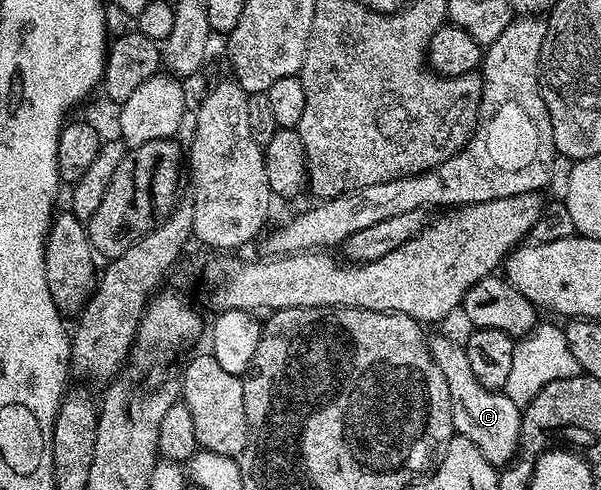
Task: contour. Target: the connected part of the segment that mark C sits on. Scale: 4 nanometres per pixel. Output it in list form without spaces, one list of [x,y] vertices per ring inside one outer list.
[[[449,337],[428,338],[429,350],[443,371],[443,379],[447,379],[447,387],[453,404],[453,428],[460,436],[471,439],[479,451],[483,451],[483,459],[494,467],[504,467],[517,456],[521,443],[521,411],[522,408],[508,398],[506,393],[483,387],[479,379],[471,372],[471,363],[467,363],[464,344],[460,340],[452,341]]]

